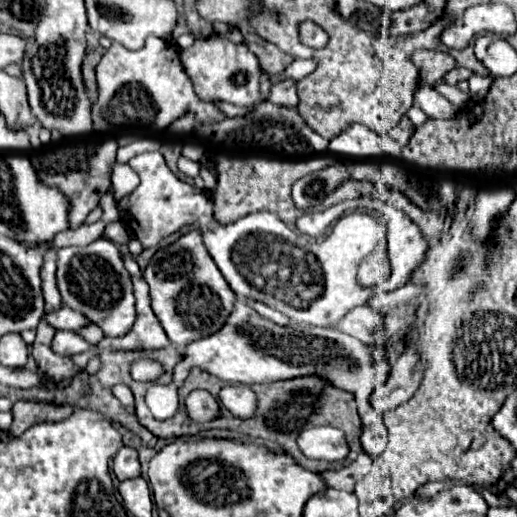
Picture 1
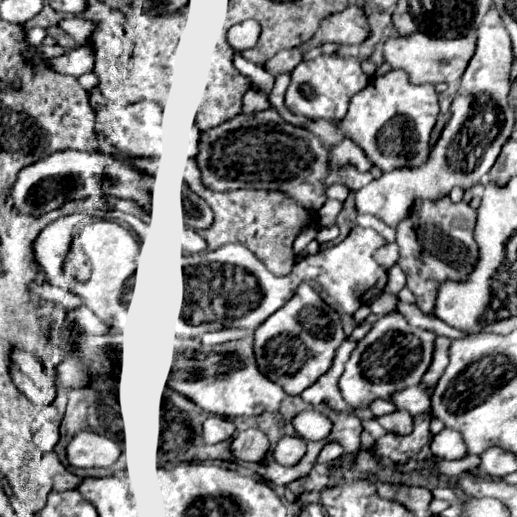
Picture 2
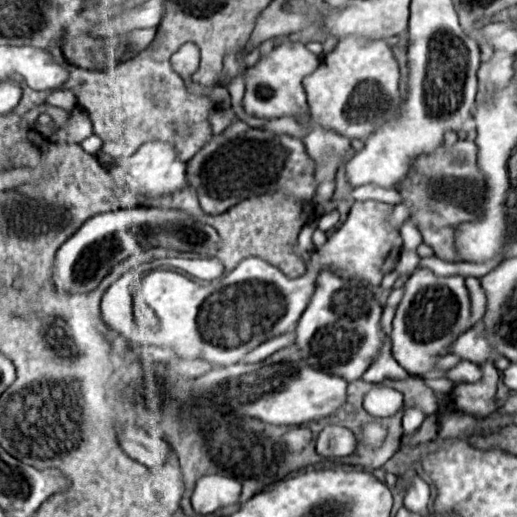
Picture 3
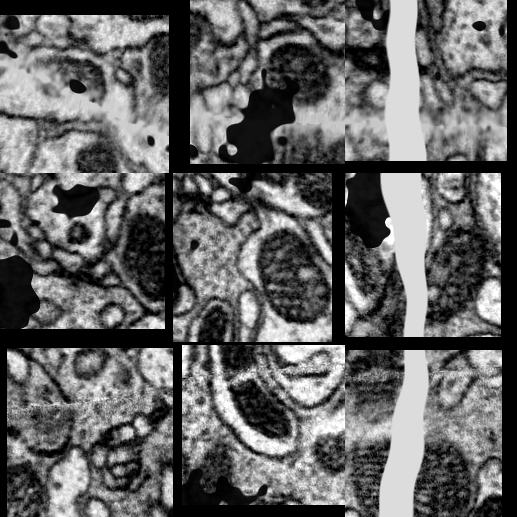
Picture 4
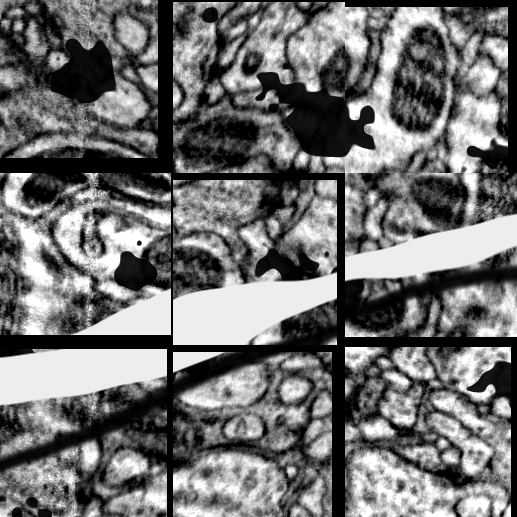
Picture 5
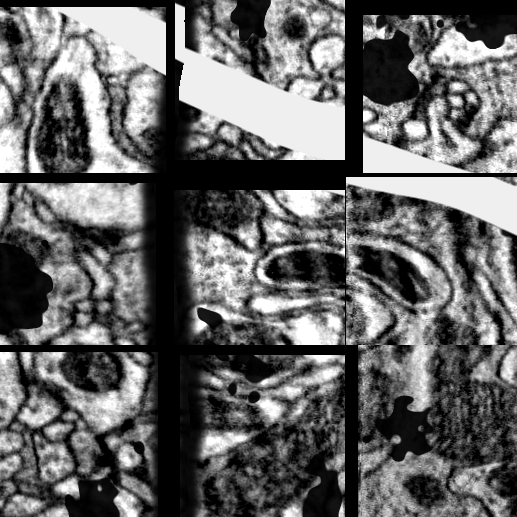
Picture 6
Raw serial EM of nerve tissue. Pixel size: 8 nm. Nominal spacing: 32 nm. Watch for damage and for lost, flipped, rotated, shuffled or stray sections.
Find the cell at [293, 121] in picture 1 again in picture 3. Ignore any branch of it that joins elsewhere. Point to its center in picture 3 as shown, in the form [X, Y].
[242, 164]

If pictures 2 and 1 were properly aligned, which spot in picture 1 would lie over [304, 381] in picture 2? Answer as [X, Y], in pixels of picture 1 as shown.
[168, 327]

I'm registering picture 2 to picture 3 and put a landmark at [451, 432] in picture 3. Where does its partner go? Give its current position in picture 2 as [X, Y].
[364, 476]

